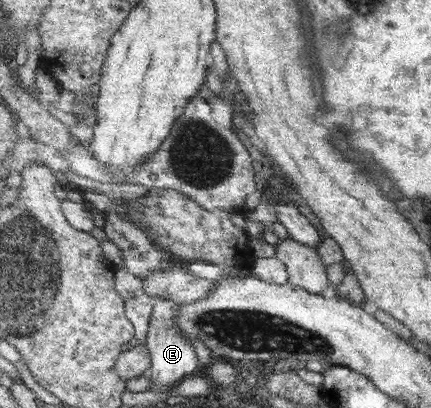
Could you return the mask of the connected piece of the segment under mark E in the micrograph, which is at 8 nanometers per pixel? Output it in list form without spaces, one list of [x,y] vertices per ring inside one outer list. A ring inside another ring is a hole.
[[[161,297],[155,298],[155,310],[146,336],[146,346],[152,358],[152,367],[147,373],[153,383],[152,390],[169,388],[173,382],[201,372],[200,358],[193,348],[193,343],[178,329],[177,311],[179,311],[178,302]]]

